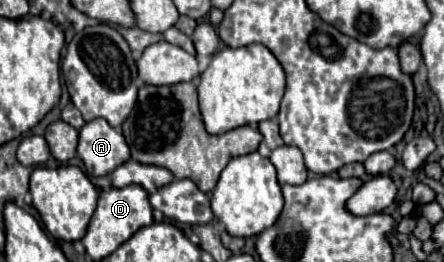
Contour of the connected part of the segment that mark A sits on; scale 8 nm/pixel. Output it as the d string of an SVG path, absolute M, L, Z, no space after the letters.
M93 119L79 129L77 155L83 159L89 175L109 175L129 159L129 145L121 131L103 119Z

